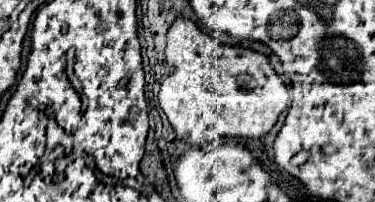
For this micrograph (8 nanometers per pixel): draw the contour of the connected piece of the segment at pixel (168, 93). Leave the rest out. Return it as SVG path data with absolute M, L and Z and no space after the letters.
M176 17L170 25L166 33L164 55L166 63L172 67L172 73L164 79L160 87L160 107L174 127L176 137L192 145L204 145L204 141L210 143L220 137L260 137L272 129L278 115L288 105L288 87L284 85L282 77L272 69L266 55L252 49L222 45L186 17Z

